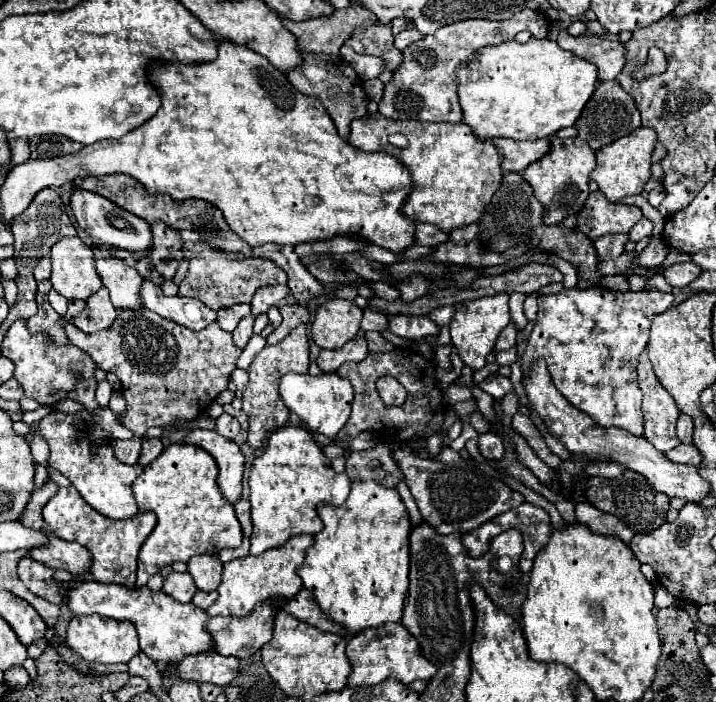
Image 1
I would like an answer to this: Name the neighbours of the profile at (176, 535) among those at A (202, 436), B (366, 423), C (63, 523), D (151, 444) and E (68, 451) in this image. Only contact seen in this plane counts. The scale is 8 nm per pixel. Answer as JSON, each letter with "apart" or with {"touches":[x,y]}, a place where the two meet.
{"A":{"touches":[217,469]},"B":"apart","C":{"touches":[143,542]},"D":{"touches":[155,458]},"E":{"touches":[132,490]}}

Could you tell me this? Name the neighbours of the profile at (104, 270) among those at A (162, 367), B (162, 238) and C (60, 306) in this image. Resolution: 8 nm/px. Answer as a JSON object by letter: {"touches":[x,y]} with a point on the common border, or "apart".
{"A":{"touches":[129,309]},"B":{"touches":[125,262]},"C":"apart"}

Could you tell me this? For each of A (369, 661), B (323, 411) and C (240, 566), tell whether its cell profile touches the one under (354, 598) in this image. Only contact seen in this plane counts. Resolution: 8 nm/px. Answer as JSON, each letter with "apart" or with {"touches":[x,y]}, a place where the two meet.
{"A":{"touches":[374,626]},"B":"apart","C":{"touches":[302,562]}}

